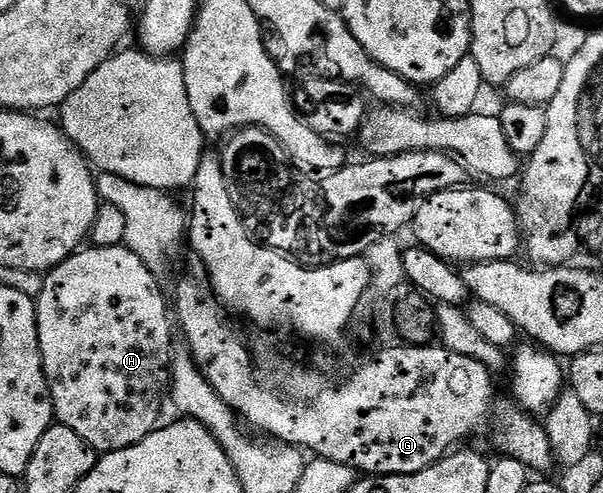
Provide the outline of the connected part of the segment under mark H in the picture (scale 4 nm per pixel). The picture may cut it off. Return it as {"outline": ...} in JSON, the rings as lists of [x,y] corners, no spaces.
{"outline":[[[125,244],[83,248],[49,270],[45,278],[44,291],[36,298],[38,338],[57,424],[72,427],[99,455],[140,443],[159,428],[162,400],[167,400],[172,384],[176,338],[170,330],[172,309],[166,306],[159,278]]]}

